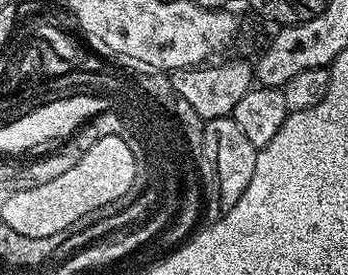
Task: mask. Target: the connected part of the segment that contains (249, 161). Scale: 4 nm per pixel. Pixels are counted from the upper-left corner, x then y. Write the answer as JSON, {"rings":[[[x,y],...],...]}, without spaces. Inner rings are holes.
{"rings":[[[222,117],[206,122],[203,126],[203,151],[206,172],[202,177],[202,192],[205,194],[205,212],[208,218],[219,219],[231,212],[233,203],[245,195],[249,179],[253,179],[253,167],[257,167],[259,150],[249,143],[249,138],[237,127],[233,118]]]}

